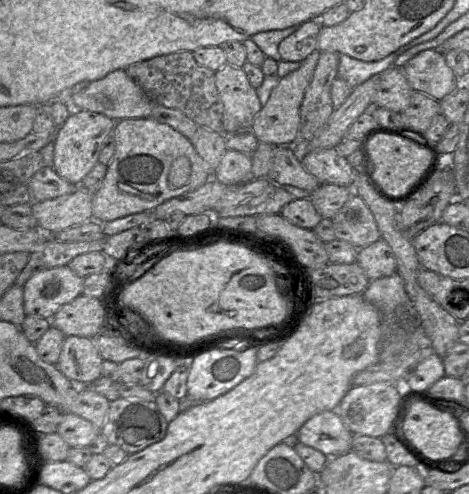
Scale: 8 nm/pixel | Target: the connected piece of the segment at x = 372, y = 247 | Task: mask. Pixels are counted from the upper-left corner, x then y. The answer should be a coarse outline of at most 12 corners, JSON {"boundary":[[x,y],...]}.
{"boundary":[[382,238],[358,249],[357,263],[370,280],[397,271]]}

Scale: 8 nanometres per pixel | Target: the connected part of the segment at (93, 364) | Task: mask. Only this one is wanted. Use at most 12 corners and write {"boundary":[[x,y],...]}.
{"boundary":[[67,336],[57,367],[73,383],[102,376],[91,338]]}

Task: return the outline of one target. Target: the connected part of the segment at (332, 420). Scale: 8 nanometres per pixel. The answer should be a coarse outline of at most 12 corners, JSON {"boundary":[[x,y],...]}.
{"boundary":[[336,411],[312,416],[297,441],[327,457],[352,449],[351,431]]}

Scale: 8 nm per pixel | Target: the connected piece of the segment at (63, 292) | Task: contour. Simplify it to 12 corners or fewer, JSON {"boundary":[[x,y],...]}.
{"boundary":[[68,265],[39,271],[23,286],[28,316],[51,320],[83,293]]}

